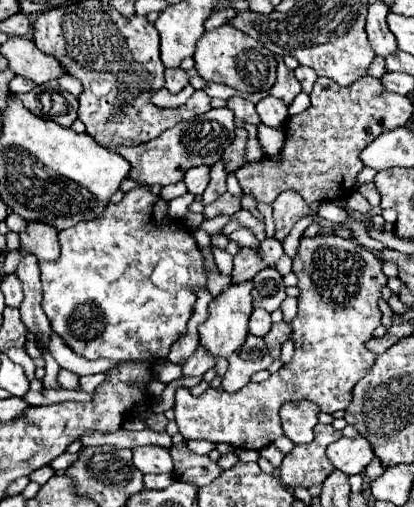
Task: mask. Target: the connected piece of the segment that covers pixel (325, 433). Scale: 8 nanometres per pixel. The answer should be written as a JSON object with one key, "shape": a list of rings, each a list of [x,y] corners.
{"shape":[[[317,424],[315,426],[315,440],[309,444],[295,446],[279,466],[281,482],[287,488],[309,488],[319,486],[325,482],[325,478],[335,470],[331,460],[327,458],[325,450],[331,442],[339,440],[343,434],[335,430],[333,426]]]}

